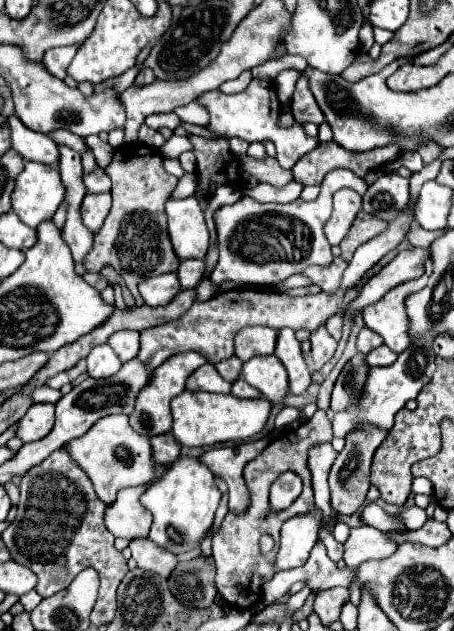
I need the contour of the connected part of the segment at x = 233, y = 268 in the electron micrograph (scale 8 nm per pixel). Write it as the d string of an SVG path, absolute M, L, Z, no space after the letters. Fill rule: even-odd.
M347 169L333 171L321 183L321 193L315 201L295 199L291 203L257 203L251 197L241 197L233 205L225 205L215 211L213 219L219 235L219 263L211 273L211 283L219 291L223 281L235 281L239 285L271 287L283 283L291 275L303 273L311 265L327 267L333 261L331 245L325 241L323 225L331 213L331 197L343 187L357 183L357 193L365 195L367 185L355 173Z

